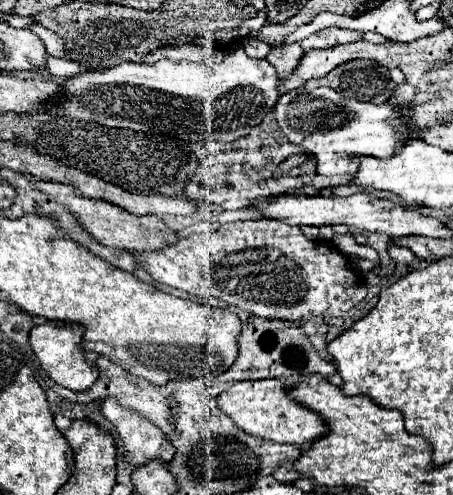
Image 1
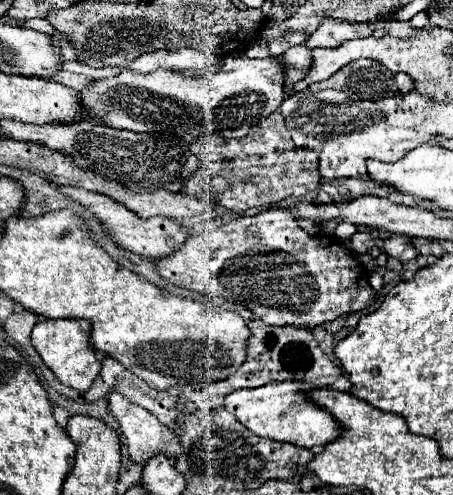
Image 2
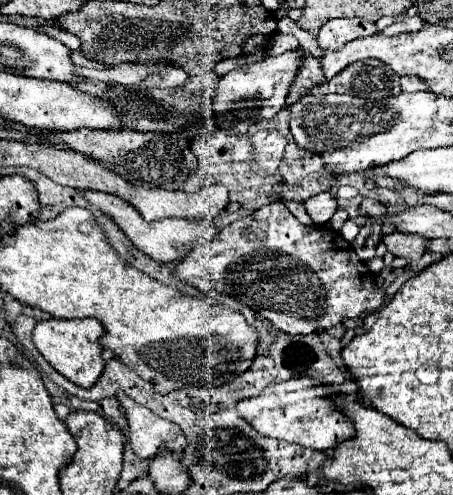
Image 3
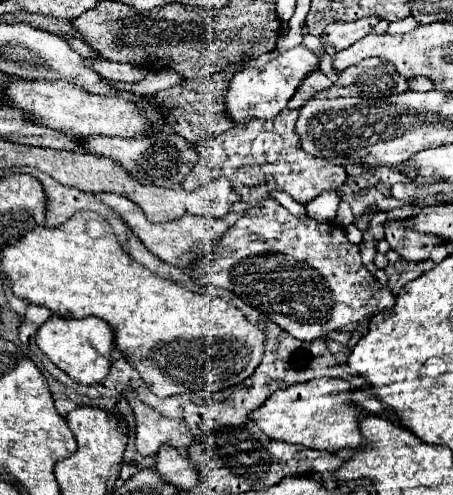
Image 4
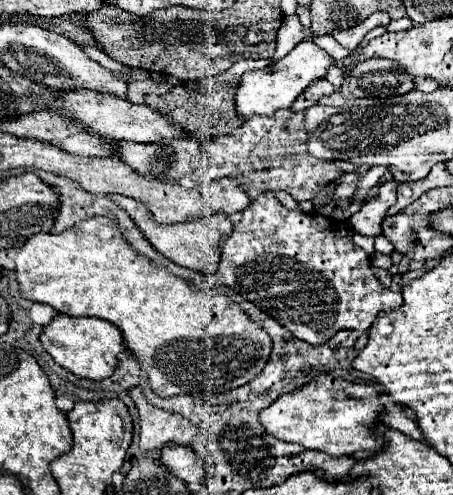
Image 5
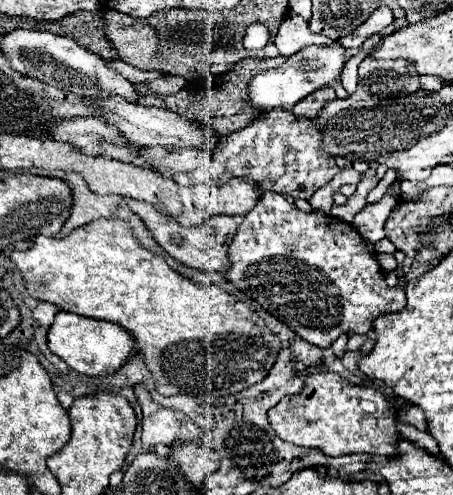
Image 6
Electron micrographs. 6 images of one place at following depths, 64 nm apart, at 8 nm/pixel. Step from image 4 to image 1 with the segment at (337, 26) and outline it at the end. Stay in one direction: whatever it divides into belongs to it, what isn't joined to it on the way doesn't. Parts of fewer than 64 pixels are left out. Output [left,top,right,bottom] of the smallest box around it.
[300,28,362,50]

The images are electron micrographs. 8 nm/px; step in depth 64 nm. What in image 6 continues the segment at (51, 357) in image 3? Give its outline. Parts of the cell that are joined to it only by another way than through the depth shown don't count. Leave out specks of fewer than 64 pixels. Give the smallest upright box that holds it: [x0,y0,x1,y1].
[46,312,134,376]

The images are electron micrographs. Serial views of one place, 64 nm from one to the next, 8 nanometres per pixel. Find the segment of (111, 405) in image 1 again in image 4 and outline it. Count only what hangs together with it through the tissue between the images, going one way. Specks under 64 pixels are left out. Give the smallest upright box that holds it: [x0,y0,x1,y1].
[124,390,192,456]

